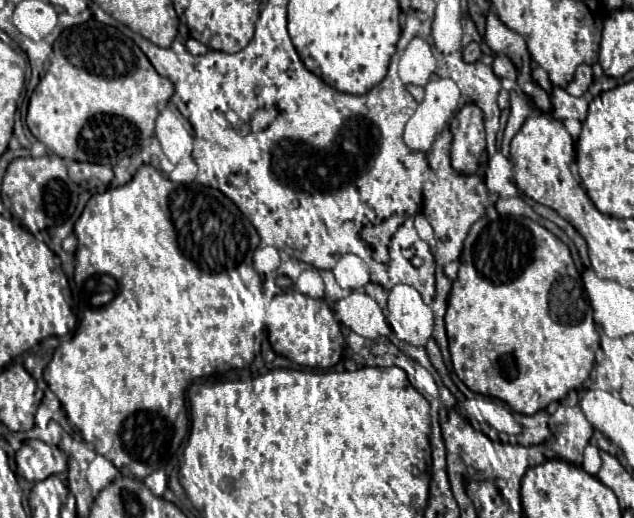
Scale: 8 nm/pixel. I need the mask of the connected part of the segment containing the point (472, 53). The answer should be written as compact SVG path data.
M471 42L466 48L463 49L462 56L466 63L474 63L480 59L482 55L480 44Z

